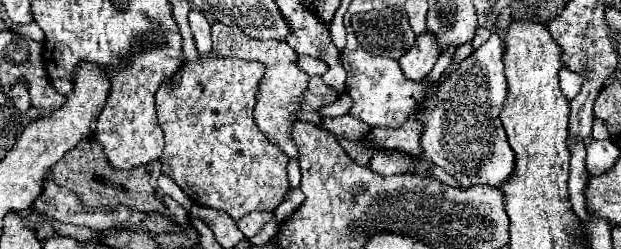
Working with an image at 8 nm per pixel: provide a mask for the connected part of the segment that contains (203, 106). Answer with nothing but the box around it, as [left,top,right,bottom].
[155,56,289,220]

